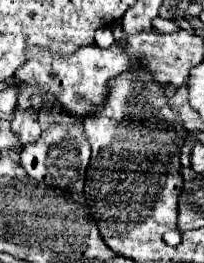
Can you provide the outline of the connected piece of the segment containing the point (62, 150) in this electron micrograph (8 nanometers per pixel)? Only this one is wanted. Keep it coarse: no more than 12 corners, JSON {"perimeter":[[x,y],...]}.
{"perimeter":[[62,113],[26,145],[32,179],[84,189],[90,161],[80,119]]}

